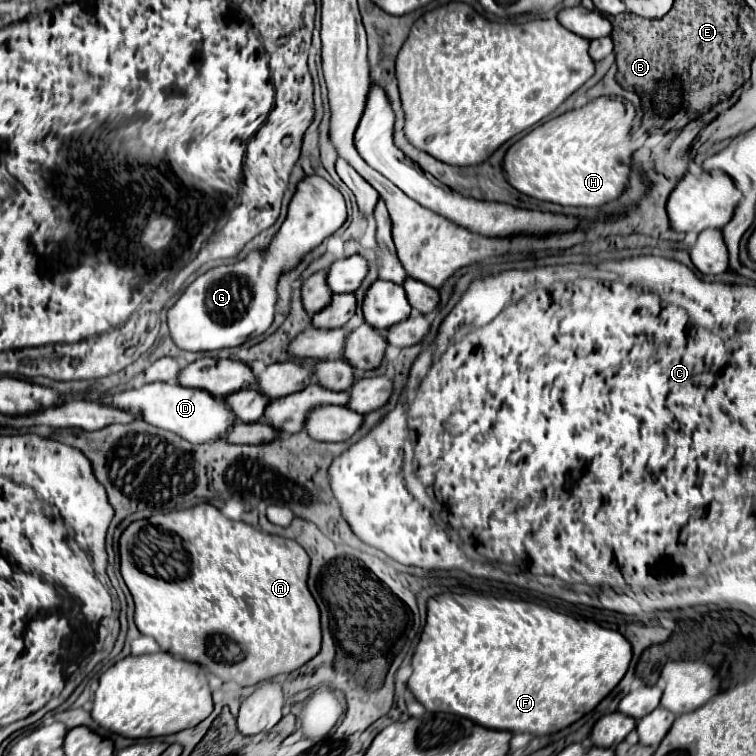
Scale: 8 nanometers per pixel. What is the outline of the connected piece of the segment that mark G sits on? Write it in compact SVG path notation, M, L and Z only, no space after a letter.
M305 176L297 184L297 192L293 194L293 198L289 202L289 214L287 214L281 230L273 238L267 254L251 252L241 262L235 262L235 264L229 264L229 266L211 268L209 272L197 276L195 282L189 284L185 288L185 292L177 298L177 302L167 310L167 326L169 326L171 340L181 350L199 352L199 350L221 350L221 348L241 346L247 338L263 334L271 326L273 316L275 316L277 280L279 280L279 276L283 272L291 270L303 258L303 254L307 254L309 250L319 246L335 230L339 230L341 224L345 222L345 218L347 218L347 210L345 210L345 200L343 200L341 192L335 186L331 186L321 176Z

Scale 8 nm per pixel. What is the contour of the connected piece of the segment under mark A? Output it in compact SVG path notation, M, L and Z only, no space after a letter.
M199 504L185 510L173 510L167 514L151 516L149 520L137 520L129 524L129 528L123 532L119 540L119 556L121 556L121 576L135 600L135 624L141 634L155 638L155 642L161 646L163 652L169 654L181 654L189 662L197 662L205 668L209 668L211 674L219 676L223 682L235 682L239 686L253 686L263 680L269 680L277 674L289 674L297 668L301 668L305 662L315 658L321 650L321 614L315 598L311 596L307 588L307 572L309 572L309 556L307 552L289 538L273 536L267 532L261 532L245 522L233 522L225 518L215 506L211 504Z

